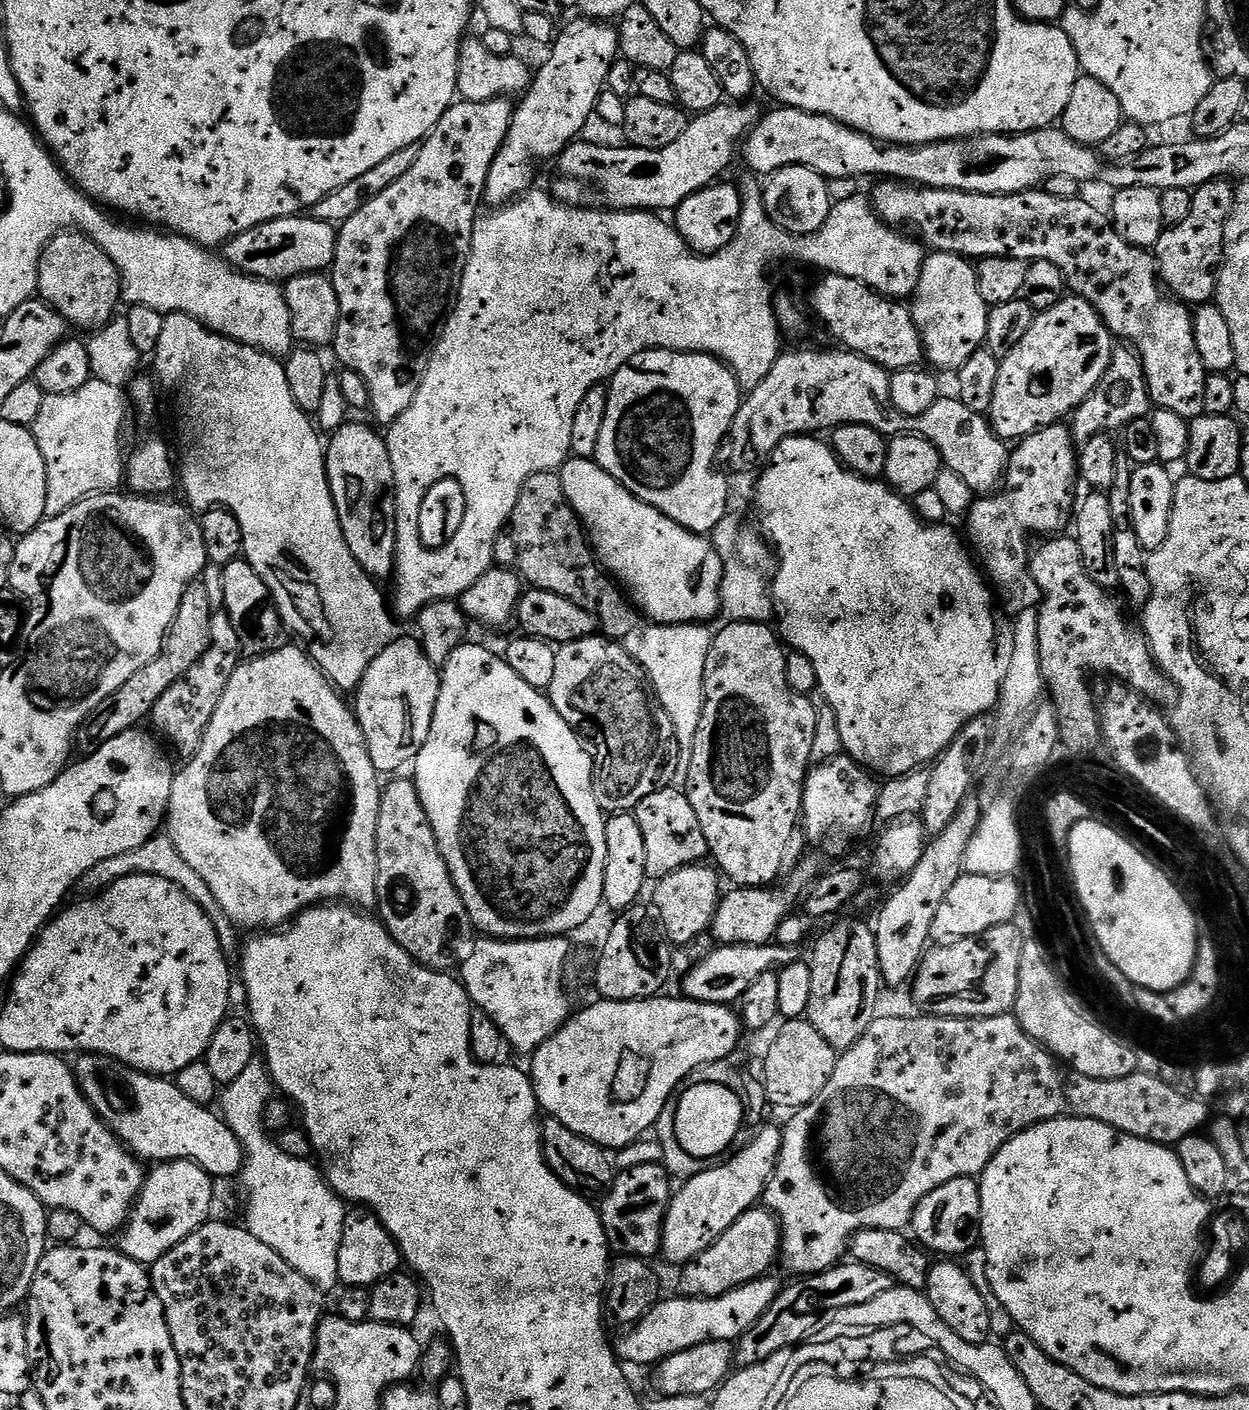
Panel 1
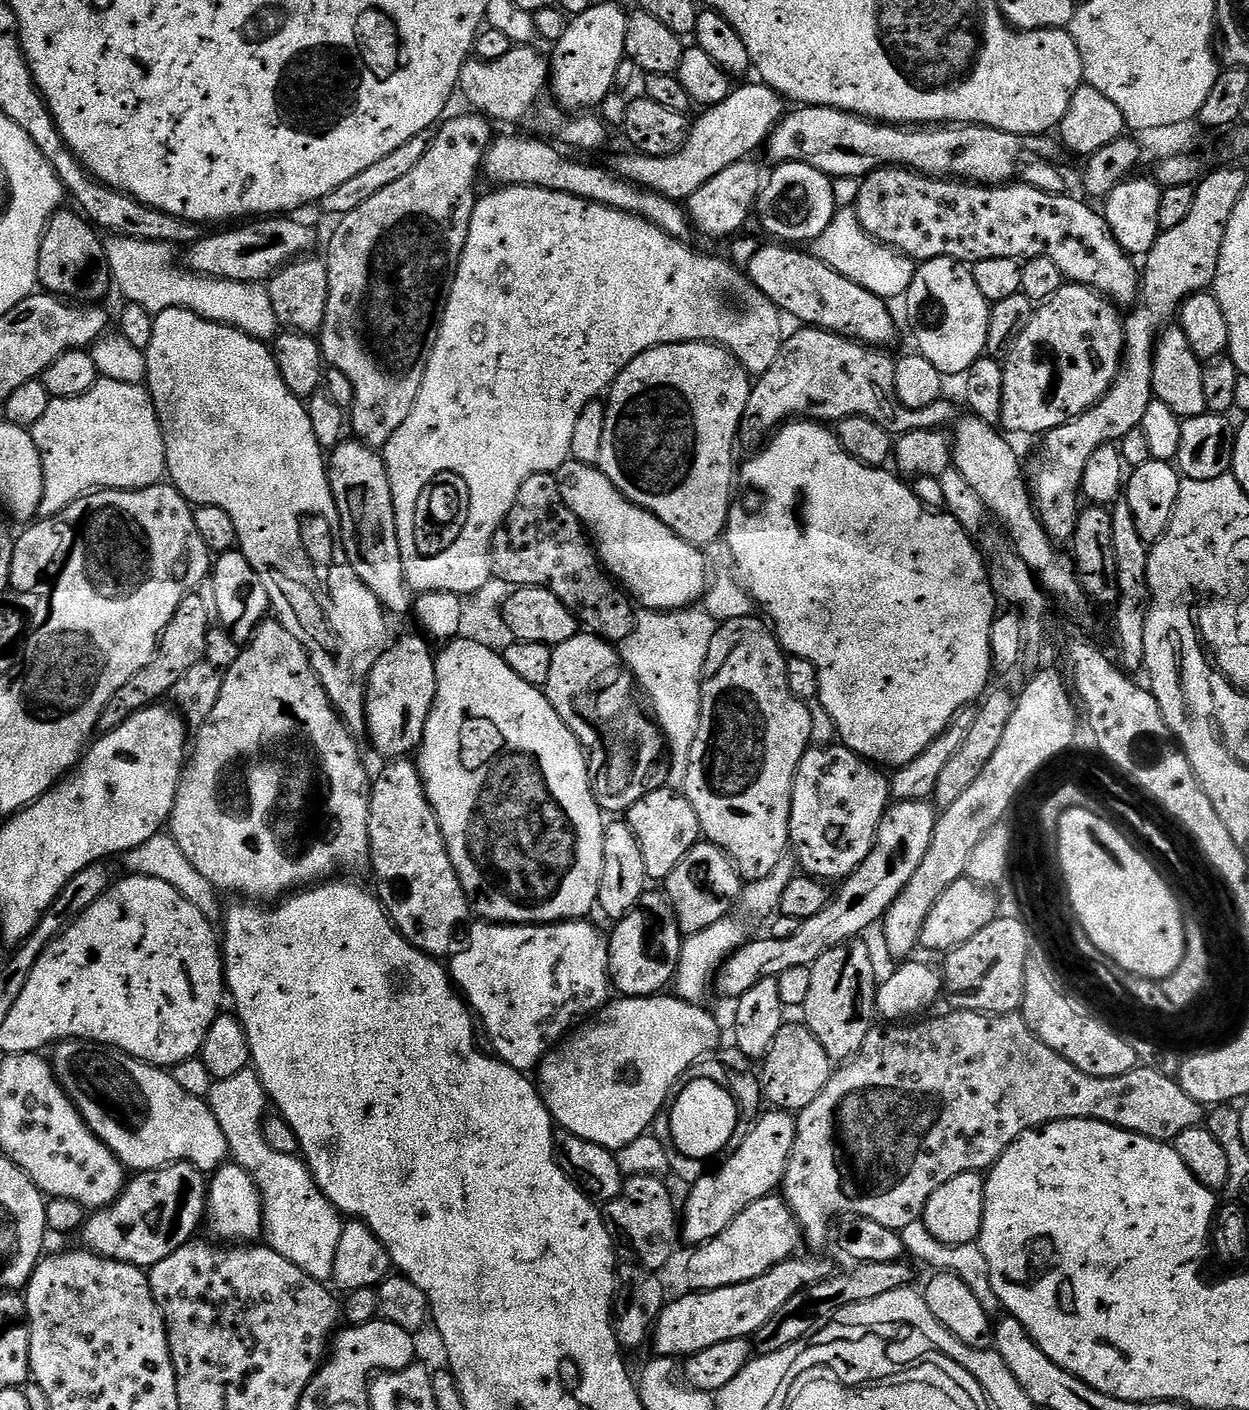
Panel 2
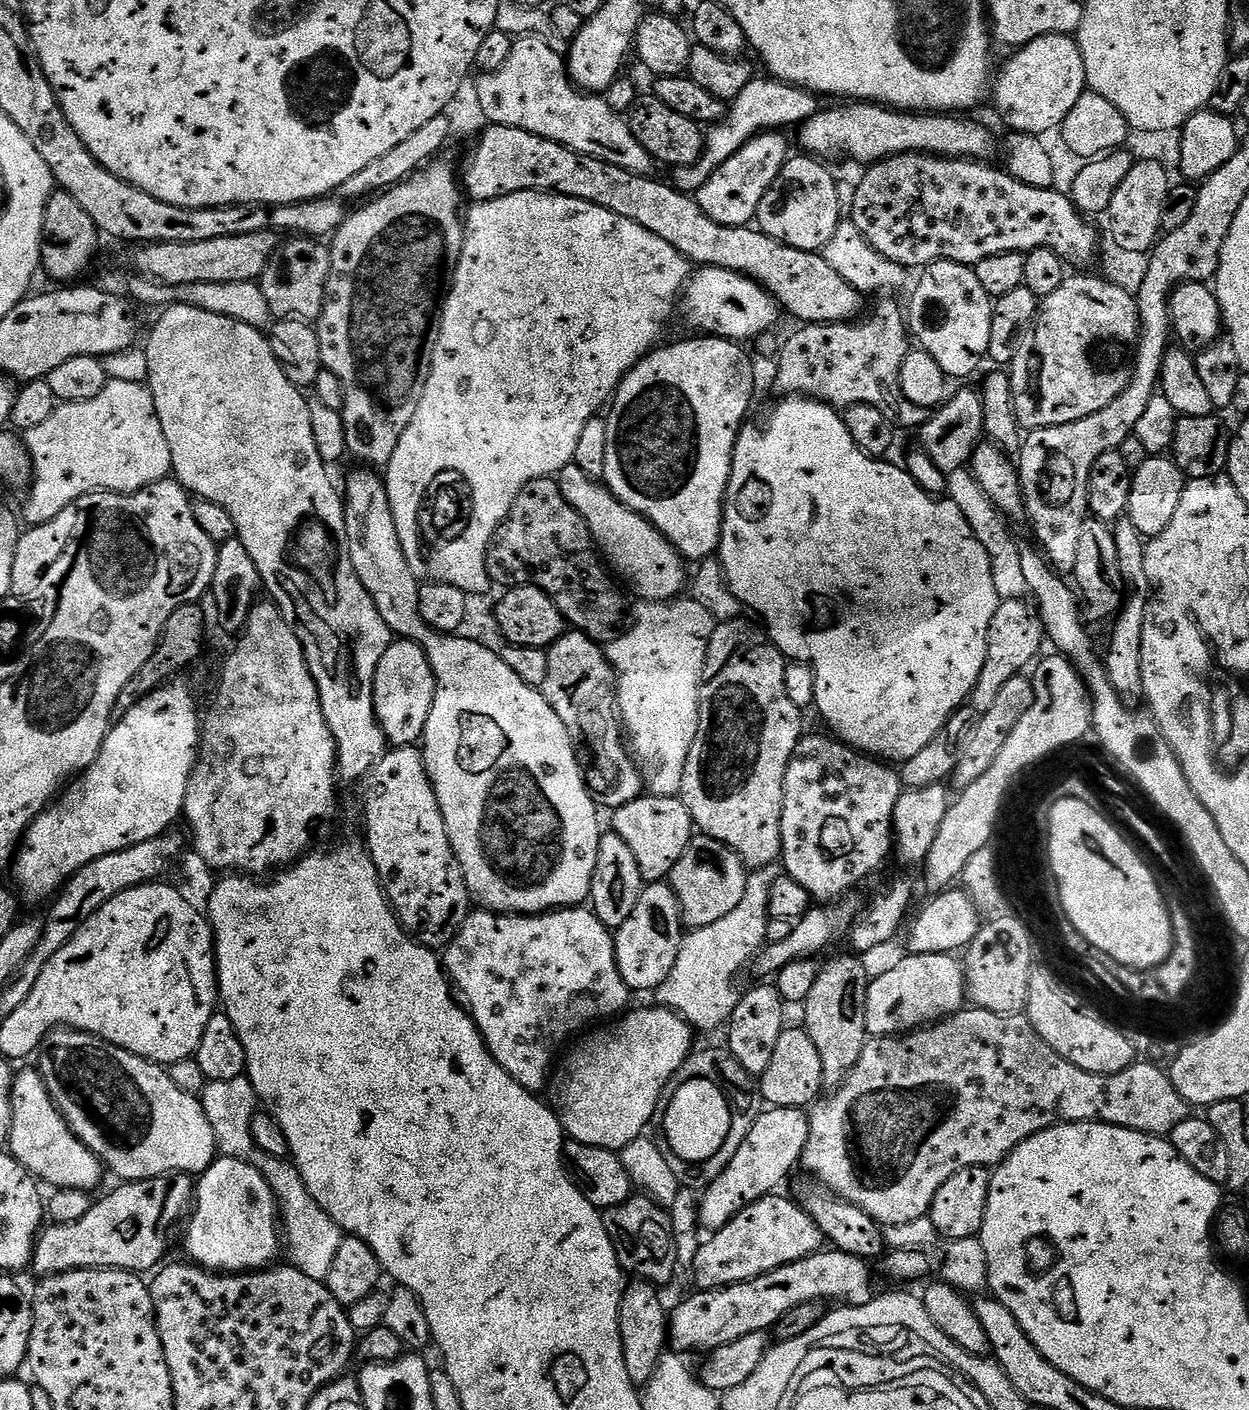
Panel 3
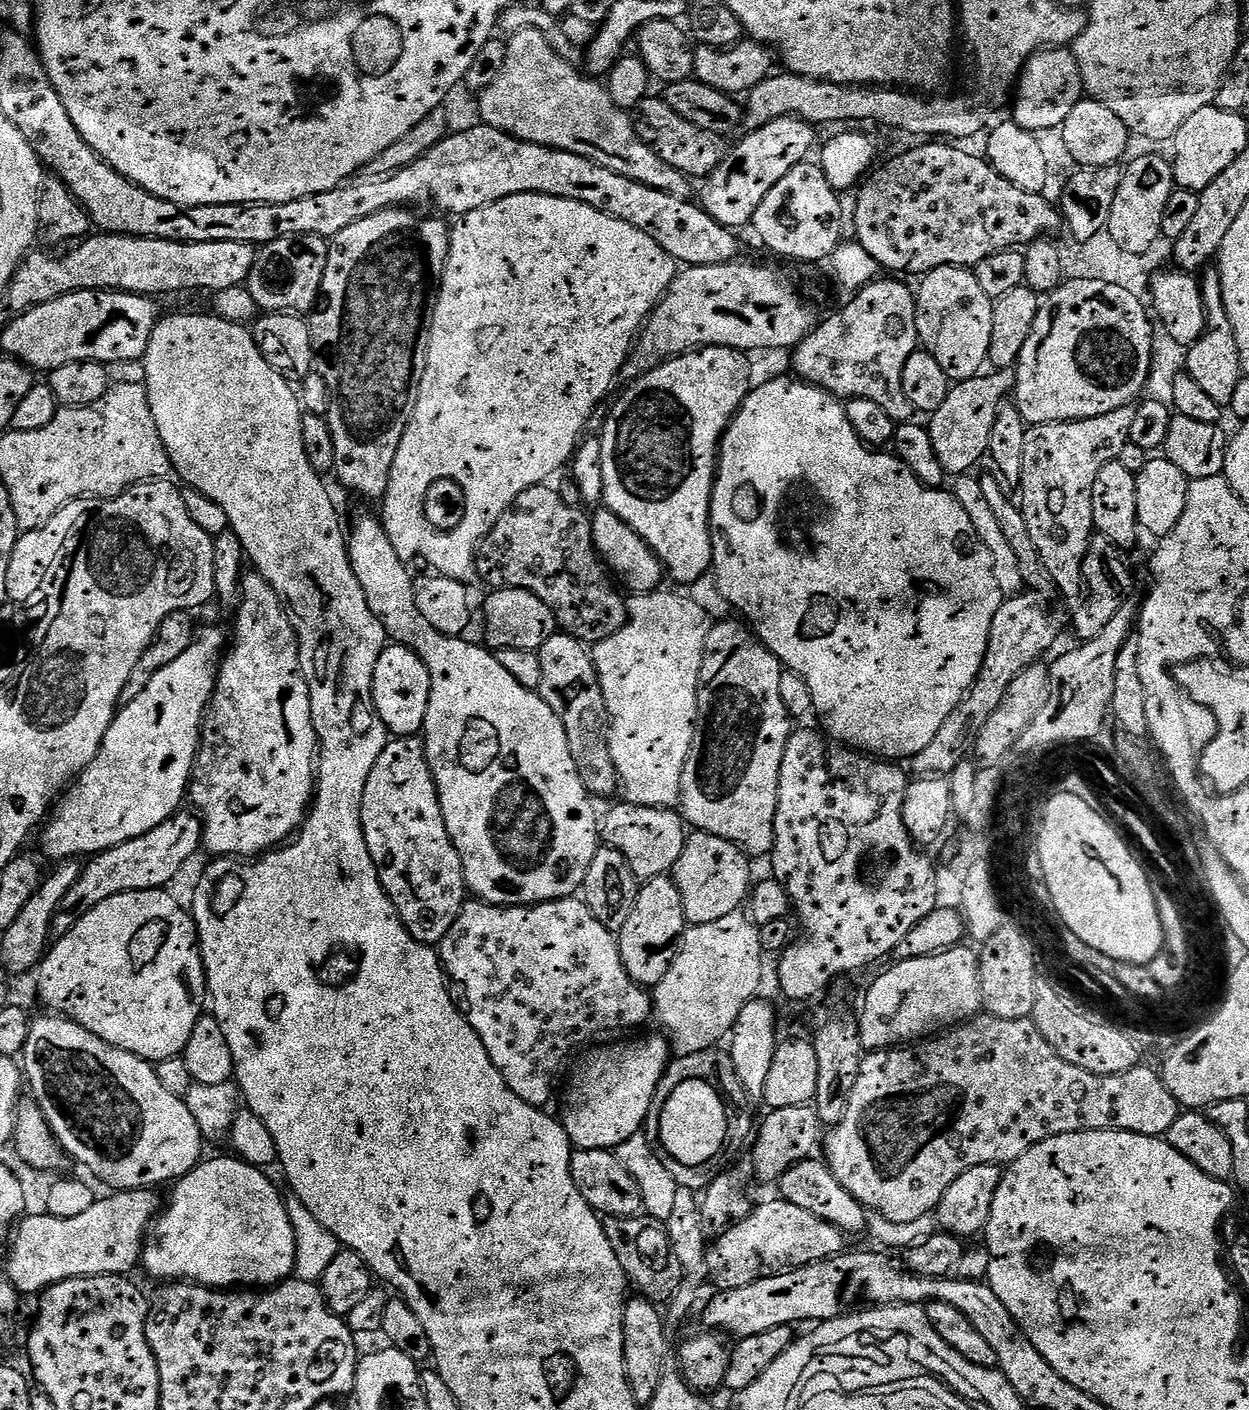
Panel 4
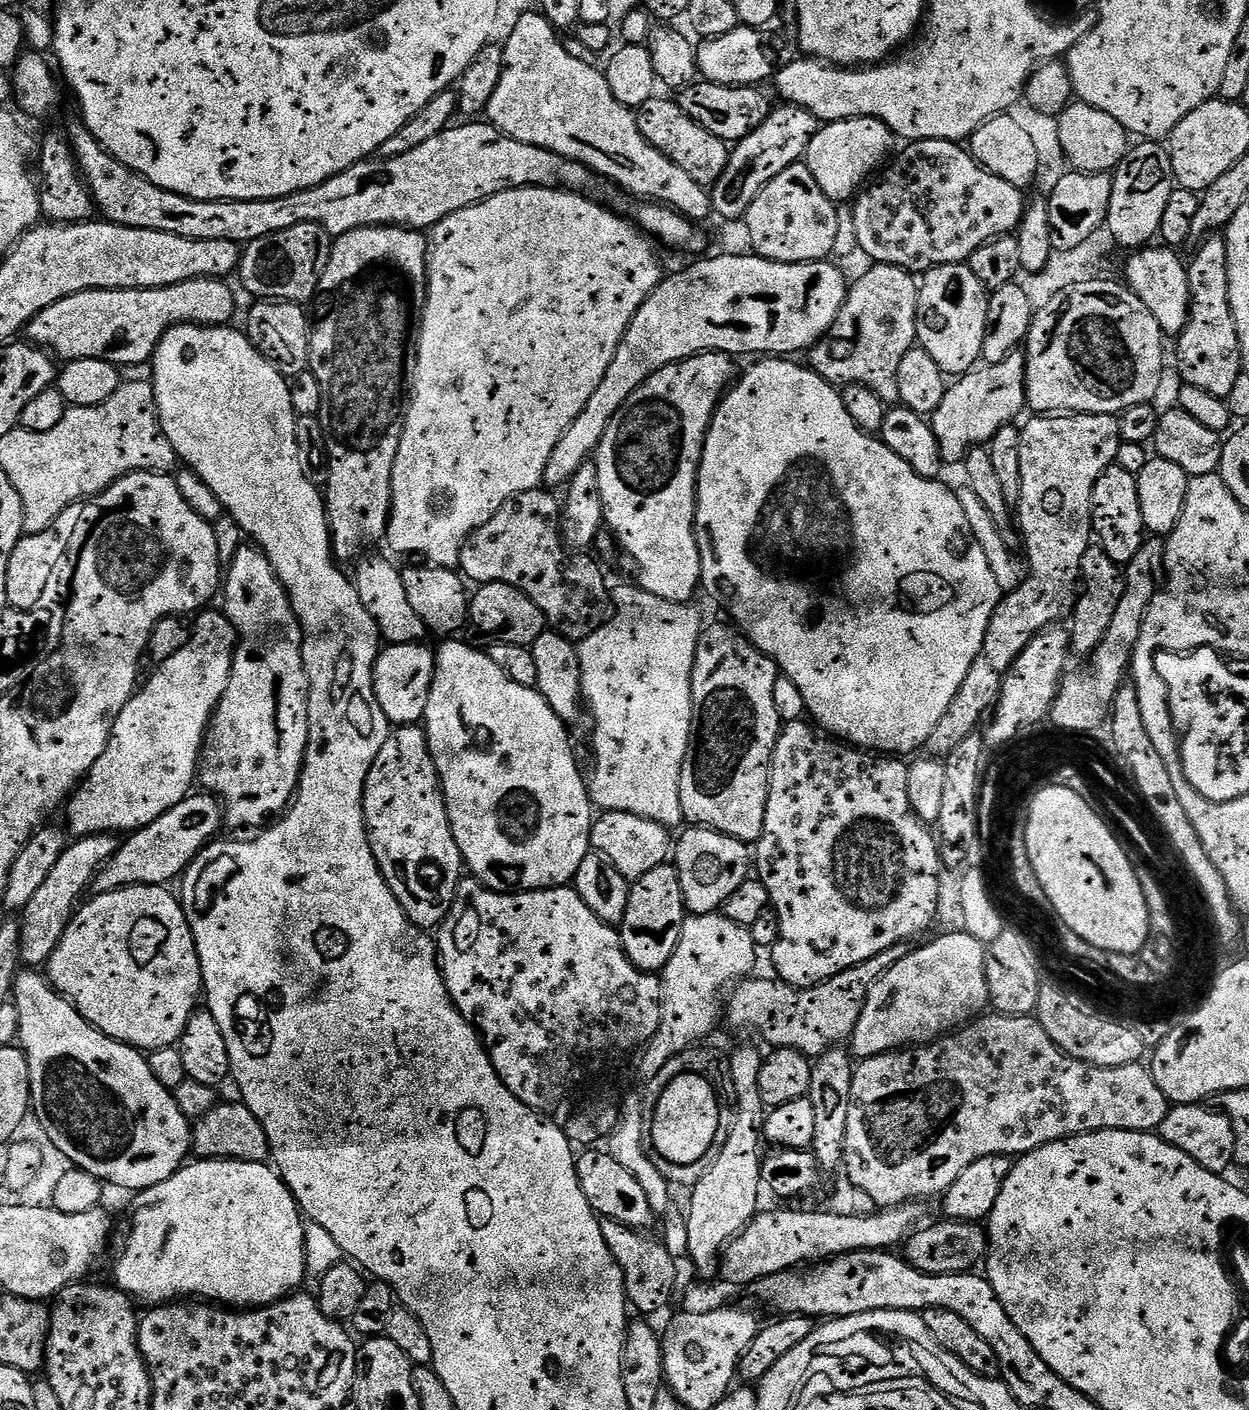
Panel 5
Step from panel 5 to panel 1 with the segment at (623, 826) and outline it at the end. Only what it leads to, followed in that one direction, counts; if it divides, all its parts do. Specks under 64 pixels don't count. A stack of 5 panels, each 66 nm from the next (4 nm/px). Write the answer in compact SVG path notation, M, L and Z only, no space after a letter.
M669 786L650 794L650 798L642 798L634 810L642 838L646 842L646 870L656 882L680 868L701 863L709 855L706 834L702 834L702 822L698 822L694 806L690 806L683 791L675 792L674 789Z

